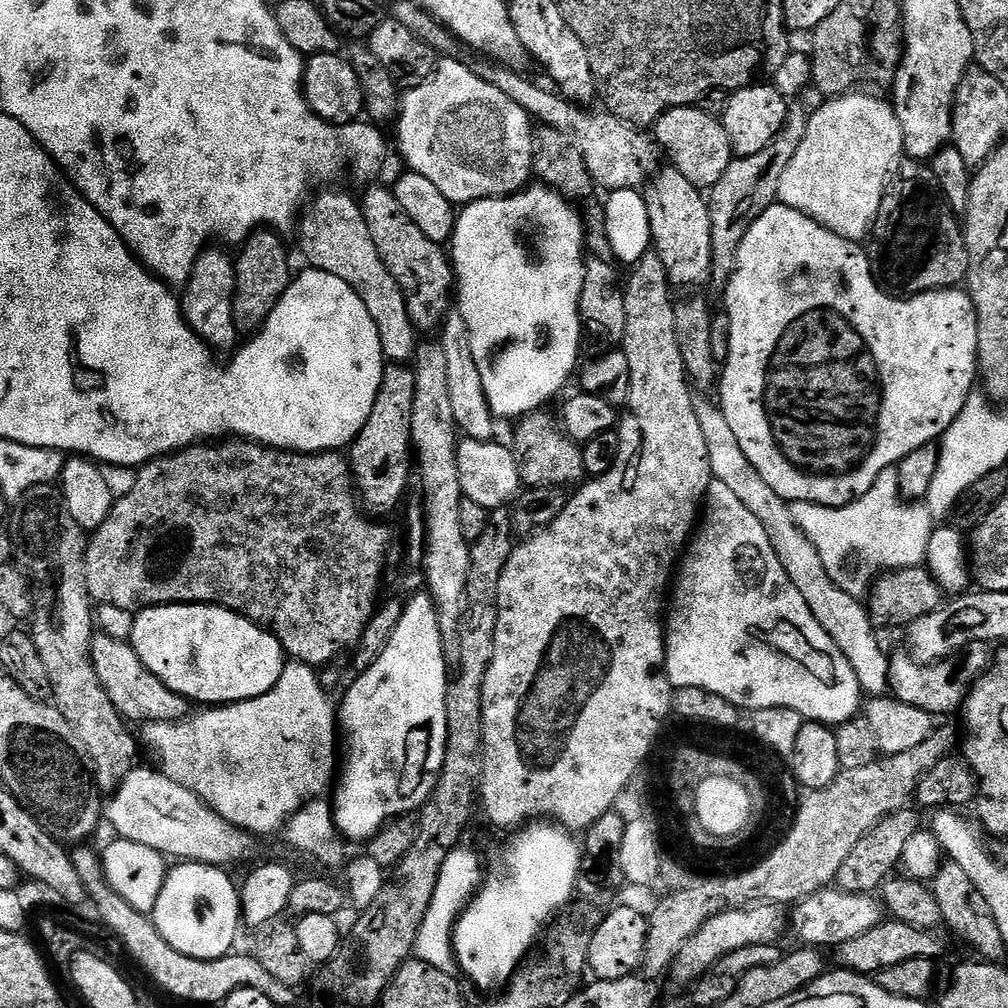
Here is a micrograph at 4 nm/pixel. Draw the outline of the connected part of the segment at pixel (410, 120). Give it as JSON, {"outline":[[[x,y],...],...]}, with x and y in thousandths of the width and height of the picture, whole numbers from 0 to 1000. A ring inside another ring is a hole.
{"outline":[[[440,58],[433,64],[433,69],[429,77],[421,83],[416,83],[414,87],[406,87],[400,92],[399,98],[395,103],[395,116],[397,120],[393,123],[393,147],[397,150],[397,155],[402,159],[404,166],[408,170],[419,173],[426,181],[431,181],[438,192],[450,204],[459,204],[468,202],[471,198],[485,198],[491,194],[509,194],[512,190],[525,186],[529,178],[528,170],[528,136],[530,134],[530,119],[525,113],[512,101],[508,101],[497,89],[492,88],[485,81],[479,80],[469,68],[463,63],[455,63],[457,61],[452,58]]]}

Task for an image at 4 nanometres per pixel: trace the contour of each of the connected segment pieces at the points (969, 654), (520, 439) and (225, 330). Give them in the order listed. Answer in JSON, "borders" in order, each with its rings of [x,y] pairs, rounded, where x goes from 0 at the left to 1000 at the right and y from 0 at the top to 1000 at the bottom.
{"borders":[[[[970,634],[965,635],[948,650],[940,652],[938,657],[930,658],[928,661],[914,661],[900,646],[894,645],[881,656],[881,680],[888,693],[911,704],[919,704],[926,712],[933,712],[942,709],[943,706],[951,707],[955,703],[960,684],[972,674],[974,668],[984,662],[985,658],[985,644],[977,636]]],[[[533,407],[515,414],[510,447],[516,462],[516,475],[524,484],[556,484],[560,480],[571,482],[580,475],[576,441],[563,436],[553,414],[549,410],[548,413],[544,407]]],[[[218,244],[203,246],[192,260],[192,268],[181,286],[179,309],[183,311],[183,317],[192,327],[192,331],[196,331],[207,345],[215,350],[226,351],[236,341],[236,330],[232,321],[234,263],[229,253],[226,255],[220,247],[214,245]]]]}

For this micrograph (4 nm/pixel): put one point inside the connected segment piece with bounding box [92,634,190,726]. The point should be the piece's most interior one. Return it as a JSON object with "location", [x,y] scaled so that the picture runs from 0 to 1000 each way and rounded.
{"location":[136,689]}

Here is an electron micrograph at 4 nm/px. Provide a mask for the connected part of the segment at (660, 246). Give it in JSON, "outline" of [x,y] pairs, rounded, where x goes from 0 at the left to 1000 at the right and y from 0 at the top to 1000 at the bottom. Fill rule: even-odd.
{"outline":[[[659,165],[643,179],[637,193],[641,212],[645,212],[649,248],[657,256],[657,264],[661,264],[664,283],[672,287],[701,283],[706,272],[706,241],[704,208],[699,191],[689,187],[672,167]]]}

